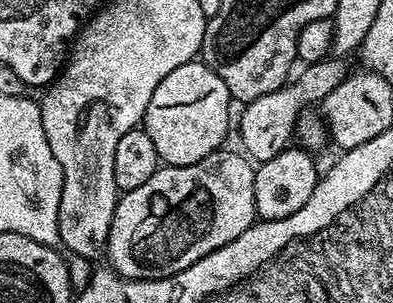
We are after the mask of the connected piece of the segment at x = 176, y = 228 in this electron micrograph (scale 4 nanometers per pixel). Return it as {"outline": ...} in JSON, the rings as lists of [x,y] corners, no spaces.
{"outline":[[[211,152],[206,158],[202,158],[202,162],[190,166],[161,166],[147,182],[138,186],[138,190],[123,193],[117,199],[114,218],[108,227],[106,257],[108,256],[107,263],[112,271],[128,280],[170,278],[186,270],[186,266],[194,266],[198,258],[206,258],[206,254],[234,242],[238,234],[257,223],[254,206],[256,174],[249,157],[237,152]]]}

